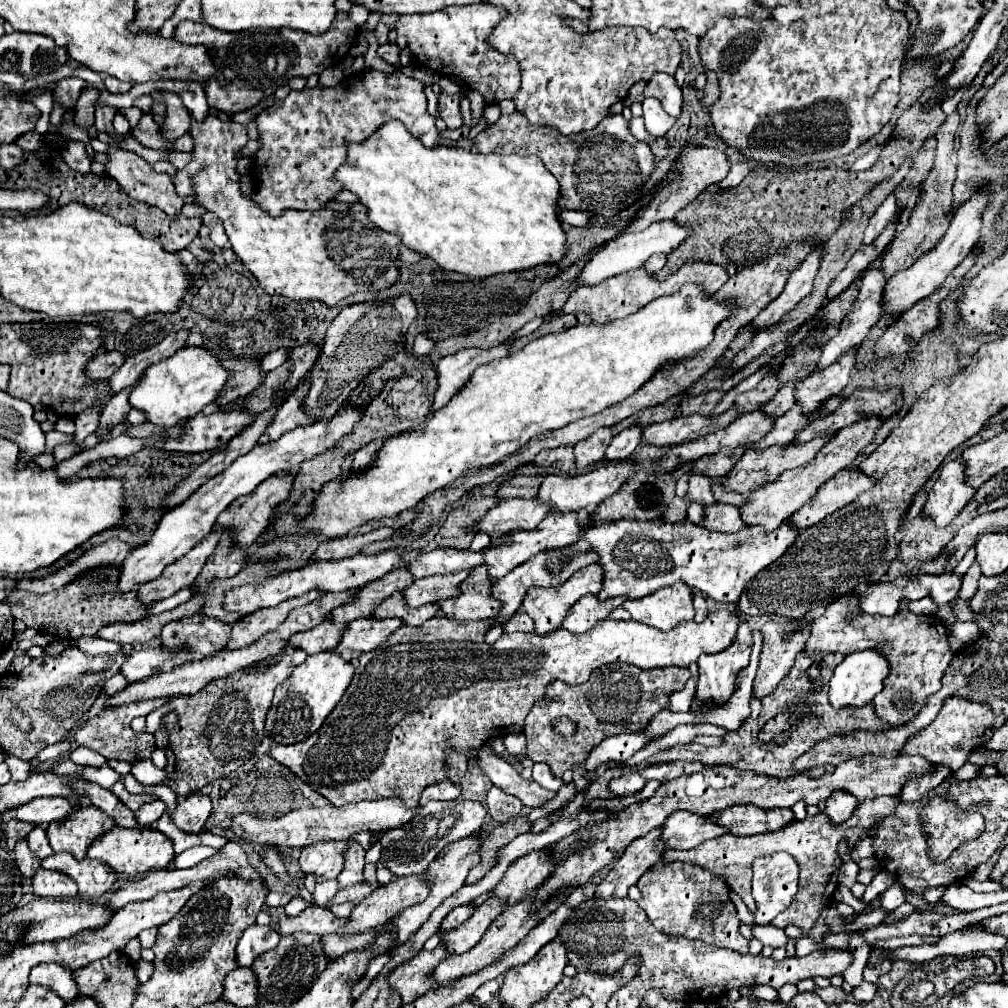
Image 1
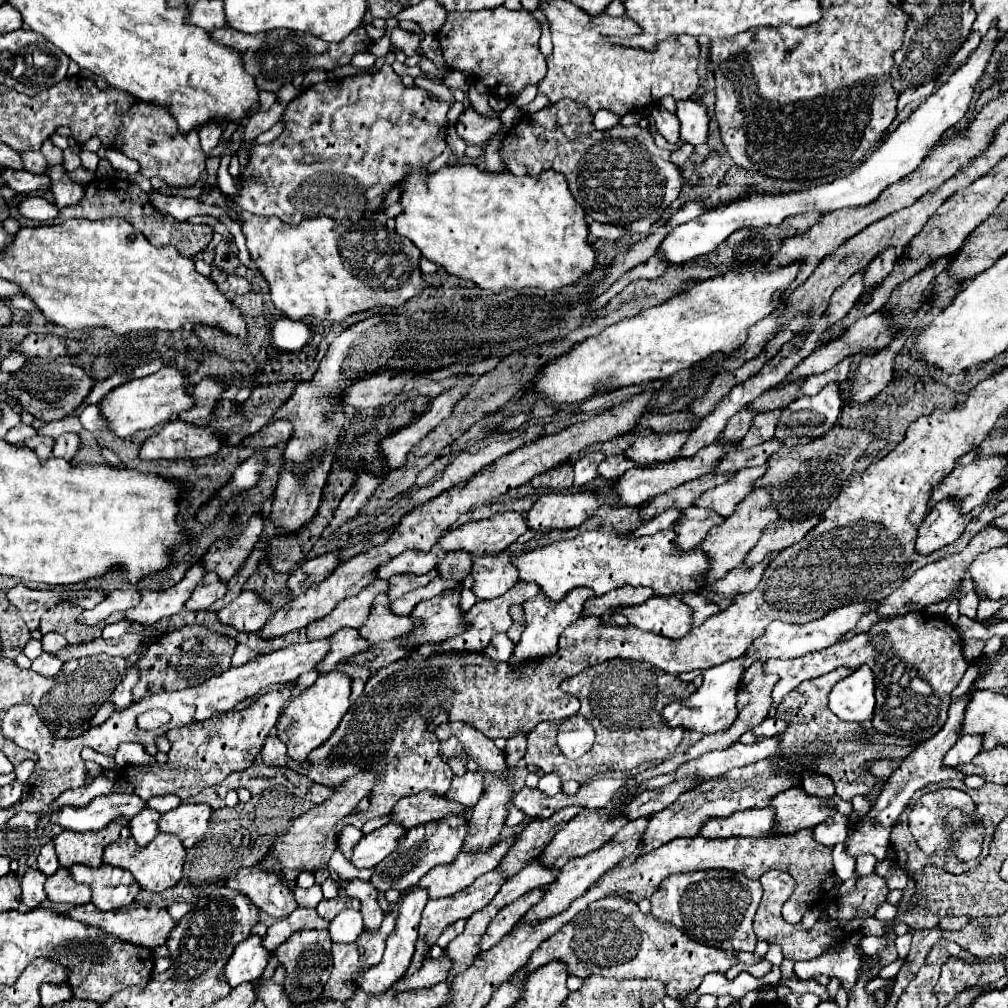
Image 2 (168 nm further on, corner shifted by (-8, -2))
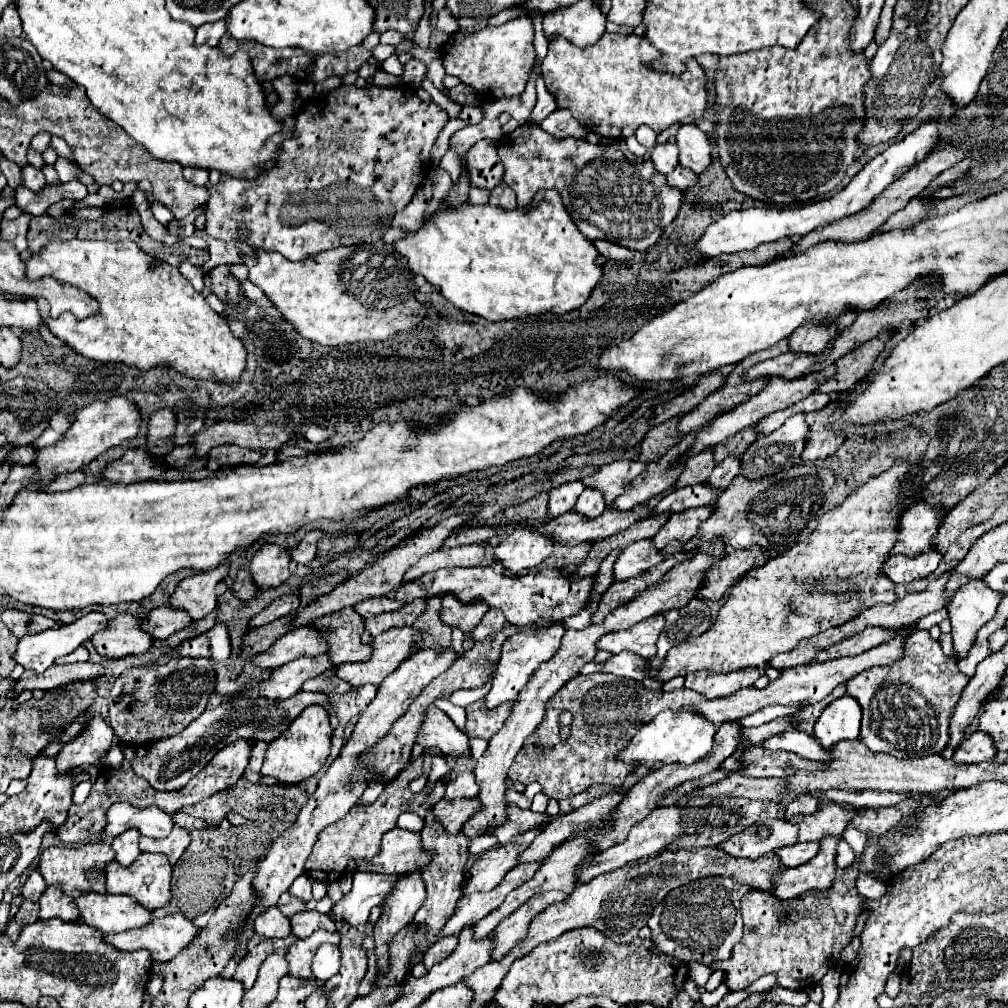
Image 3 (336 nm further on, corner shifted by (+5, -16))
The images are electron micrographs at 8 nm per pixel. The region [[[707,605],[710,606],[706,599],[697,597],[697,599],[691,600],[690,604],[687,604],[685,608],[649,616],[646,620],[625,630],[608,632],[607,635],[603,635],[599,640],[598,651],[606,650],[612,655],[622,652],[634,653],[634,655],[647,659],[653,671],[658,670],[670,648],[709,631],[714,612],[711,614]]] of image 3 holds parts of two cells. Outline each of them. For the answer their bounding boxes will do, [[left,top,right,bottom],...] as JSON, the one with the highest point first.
[[649,597,714,671],[598,613,664,662]]

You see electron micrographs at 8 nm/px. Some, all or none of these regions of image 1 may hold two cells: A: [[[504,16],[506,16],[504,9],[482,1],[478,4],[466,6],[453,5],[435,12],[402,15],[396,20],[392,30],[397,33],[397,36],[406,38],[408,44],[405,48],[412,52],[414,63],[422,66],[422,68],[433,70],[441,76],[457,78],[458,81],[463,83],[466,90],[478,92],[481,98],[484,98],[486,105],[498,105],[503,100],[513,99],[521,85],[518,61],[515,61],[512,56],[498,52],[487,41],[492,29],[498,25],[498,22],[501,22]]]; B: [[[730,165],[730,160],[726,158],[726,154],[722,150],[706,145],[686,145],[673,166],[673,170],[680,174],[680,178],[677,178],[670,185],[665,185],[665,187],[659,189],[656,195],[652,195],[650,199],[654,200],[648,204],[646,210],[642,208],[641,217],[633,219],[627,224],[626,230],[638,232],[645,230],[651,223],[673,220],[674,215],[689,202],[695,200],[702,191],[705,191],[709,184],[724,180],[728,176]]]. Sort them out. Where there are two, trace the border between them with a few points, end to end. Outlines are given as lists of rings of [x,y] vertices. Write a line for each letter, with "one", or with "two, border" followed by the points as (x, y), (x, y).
A: one
B: one

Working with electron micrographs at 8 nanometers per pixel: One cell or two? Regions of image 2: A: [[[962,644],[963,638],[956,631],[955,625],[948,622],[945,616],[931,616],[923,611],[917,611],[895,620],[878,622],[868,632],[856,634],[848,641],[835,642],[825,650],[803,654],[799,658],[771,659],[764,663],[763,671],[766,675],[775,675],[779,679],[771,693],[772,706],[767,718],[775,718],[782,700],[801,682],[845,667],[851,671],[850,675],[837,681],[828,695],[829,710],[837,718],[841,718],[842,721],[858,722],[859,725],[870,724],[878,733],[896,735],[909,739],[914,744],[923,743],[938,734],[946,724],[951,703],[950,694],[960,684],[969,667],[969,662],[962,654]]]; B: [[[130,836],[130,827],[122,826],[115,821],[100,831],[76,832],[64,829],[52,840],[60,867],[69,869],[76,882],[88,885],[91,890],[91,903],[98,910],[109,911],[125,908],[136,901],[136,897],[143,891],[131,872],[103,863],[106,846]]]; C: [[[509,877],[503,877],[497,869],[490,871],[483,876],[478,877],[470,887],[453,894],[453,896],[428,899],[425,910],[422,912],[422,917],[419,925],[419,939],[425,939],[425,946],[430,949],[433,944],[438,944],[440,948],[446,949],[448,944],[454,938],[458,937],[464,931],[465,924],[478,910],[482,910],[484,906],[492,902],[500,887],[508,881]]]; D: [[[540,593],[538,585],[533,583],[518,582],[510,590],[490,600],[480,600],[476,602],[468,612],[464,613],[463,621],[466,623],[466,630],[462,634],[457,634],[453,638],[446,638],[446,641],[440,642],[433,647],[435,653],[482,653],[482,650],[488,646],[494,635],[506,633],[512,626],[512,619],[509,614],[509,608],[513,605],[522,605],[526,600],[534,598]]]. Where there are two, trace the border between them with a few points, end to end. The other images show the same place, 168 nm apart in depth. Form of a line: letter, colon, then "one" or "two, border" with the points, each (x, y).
A: two, border (851, 671), (865, 664), (873, 674), (875, 701), (870, 723)
B: two, border (103, 863), (95, 867), (78, 863), (69, 869)
C: two, border (466, 920), (460, 918), (450, 923), (439, 934), (436, 943)
D: one

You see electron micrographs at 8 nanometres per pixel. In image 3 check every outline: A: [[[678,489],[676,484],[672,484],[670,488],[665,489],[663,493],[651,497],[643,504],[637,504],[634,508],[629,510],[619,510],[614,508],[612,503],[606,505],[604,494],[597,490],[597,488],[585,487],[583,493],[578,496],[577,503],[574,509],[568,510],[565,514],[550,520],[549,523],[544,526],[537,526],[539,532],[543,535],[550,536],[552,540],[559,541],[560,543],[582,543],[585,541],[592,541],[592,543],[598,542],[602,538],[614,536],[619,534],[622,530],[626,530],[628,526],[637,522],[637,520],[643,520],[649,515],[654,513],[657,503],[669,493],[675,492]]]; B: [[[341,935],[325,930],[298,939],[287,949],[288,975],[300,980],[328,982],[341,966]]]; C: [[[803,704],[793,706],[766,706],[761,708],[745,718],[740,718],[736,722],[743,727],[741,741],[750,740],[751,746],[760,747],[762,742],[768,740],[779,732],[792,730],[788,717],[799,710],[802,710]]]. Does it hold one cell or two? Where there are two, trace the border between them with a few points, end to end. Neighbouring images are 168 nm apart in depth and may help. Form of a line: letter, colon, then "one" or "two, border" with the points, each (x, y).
A: two, border (606, 505), (594, 517), (587, 517), (574, 510)
B: two, border (339, 945), (324, 942), (315, 950), (310, 964), (310, 970), (315, 978)
C: two, border (787, 717), (776, 717), (761, 725), (744, 727)

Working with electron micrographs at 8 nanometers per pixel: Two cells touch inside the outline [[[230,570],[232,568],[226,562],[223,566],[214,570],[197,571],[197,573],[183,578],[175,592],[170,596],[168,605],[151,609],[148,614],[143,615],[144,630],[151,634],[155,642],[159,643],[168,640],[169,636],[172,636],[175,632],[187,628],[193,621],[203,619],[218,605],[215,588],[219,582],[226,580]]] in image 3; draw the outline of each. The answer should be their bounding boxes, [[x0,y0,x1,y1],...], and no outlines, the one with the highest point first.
[[168,562,232,621],[143,605,194,643]]

